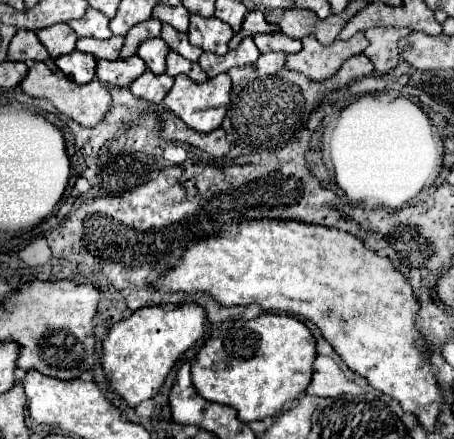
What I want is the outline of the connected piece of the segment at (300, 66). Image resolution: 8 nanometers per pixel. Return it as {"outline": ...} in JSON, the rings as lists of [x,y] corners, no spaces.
{"outline":[[[362,31],[348,41],[336,39],[330,45],[322,45],[314,35],[308,35],[304,37],[302,51],[286,57],[286,67],[290,71],[306,75],[310,81],[324,81],[332,77],[346,59],[364,53],[366,47],[368,39],[364,37]]]}

